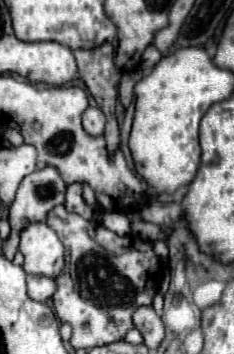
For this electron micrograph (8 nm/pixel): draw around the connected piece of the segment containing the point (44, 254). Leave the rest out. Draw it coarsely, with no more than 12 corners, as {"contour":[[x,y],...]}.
{"contour":[[46,223],[20,235],[24,271],[60,277],[66,249]]}

